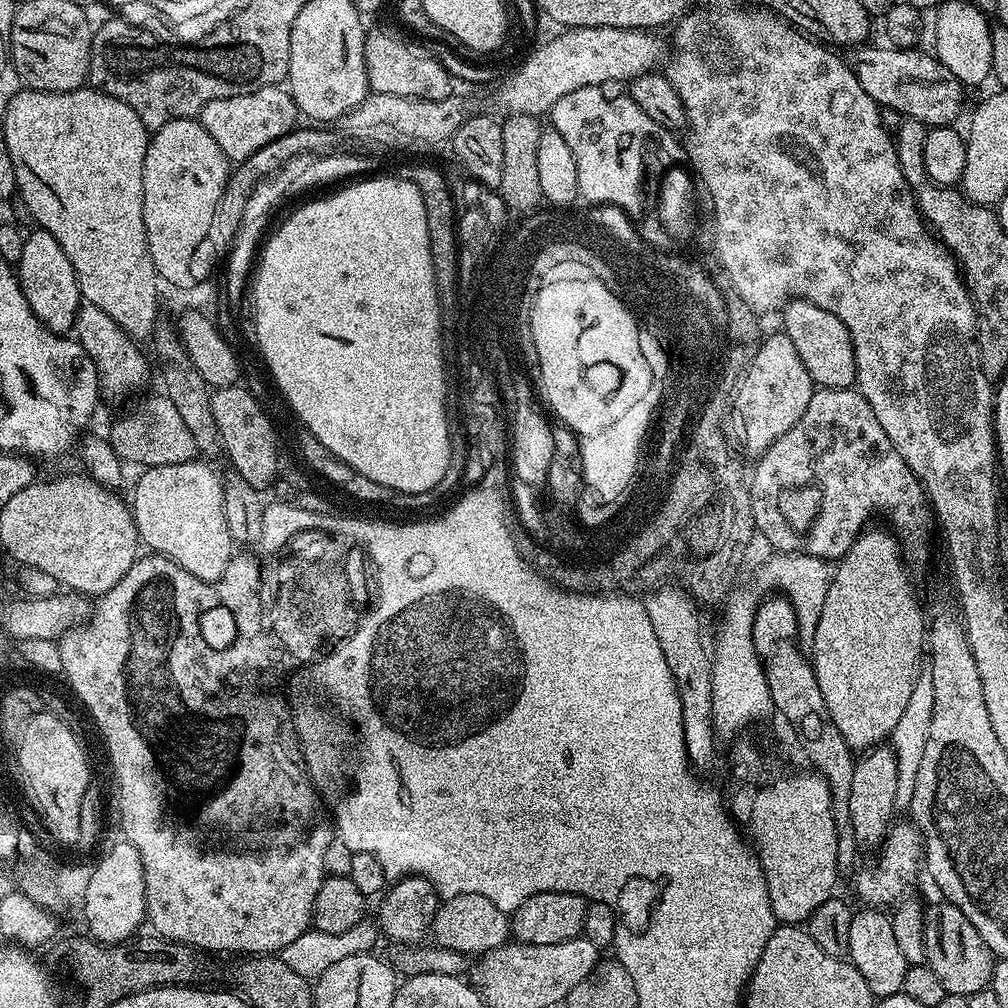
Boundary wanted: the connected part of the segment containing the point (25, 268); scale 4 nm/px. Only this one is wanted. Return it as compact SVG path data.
M43 230L28 232L22 246L22 258L18 265L20 288L24 292L30 310L44 323L45 328L57 334L68 334L73 331L76 315L82 305L78 278L70 258L58 246L58 242Z

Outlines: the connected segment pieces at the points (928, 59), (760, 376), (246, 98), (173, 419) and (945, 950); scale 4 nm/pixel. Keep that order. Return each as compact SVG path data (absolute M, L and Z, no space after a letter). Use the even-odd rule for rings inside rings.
M857 47L851 53L853 56L850 56L850 67L858 78L862 90L866 90L866 94L870 94L872 101L879 104L881 109L898 110L901 117L917 120L926 126L952 126L957 123L955 120L959 118L960 111L964 108L964 92L966 92L966 88L958 78L954 78L954 74L950 74L950 70L946 70L946 66L940 64L935 55L928 53L927 56L926 53L920 52L921 50L911 48L868 47Z
M777 336L764 345L763 352L757 356L753 364L752 375L748 377L743 395L740 395L740 406L745 414L745 433L752 452L759 456L774 441L782 438L798 418L802 418L806 406L810 406L810 398L814 385L810 374L806 374L806 366L802 366L802 358L798 358L798 350L794 350L794 342Z
M287 87L259 88L250 94L218 98L214 102L206 102L198 117L200 124L208 131L210 138L218 142L222 154L229 161L243 162L249 160L258 150L262 150L270 142L285 136L297 127L298 109Z
M164 394L150 397L145 404L138 405L121 420L114 421L110 443L125 461L133 460L139 466L150 468L190 462L198 456L193 435L182 422L177 407Z
M939 903L933 908L929 907L924 914L924 963L930 970L934 970L934 974L938 974L938 982L942 982L945 993L972 996L991 985L994 957L986 942L982 942L982 934L974 930L974 922L970 922L970 918L966 918L958 906Z

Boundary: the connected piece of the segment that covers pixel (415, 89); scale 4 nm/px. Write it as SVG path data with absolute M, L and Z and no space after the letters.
M369 31L365 35L364 61L371 91L396 94L414 100L445 100L453 95L453 77L426 51L423 43L409 38L403 31L400 32Z

